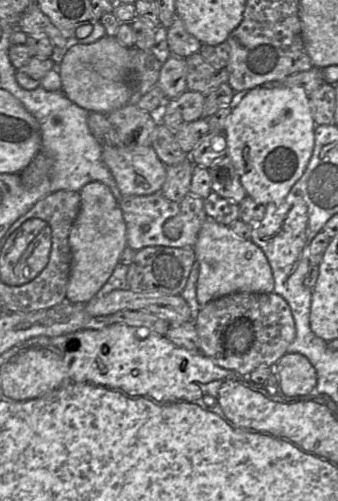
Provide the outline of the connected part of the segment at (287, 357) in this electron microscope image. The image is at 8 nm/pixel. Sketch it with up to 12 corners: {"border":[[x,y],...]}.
{"border":[[285,353],[274,365],[280,394],[312,396],[317,373],[309,359]]}

